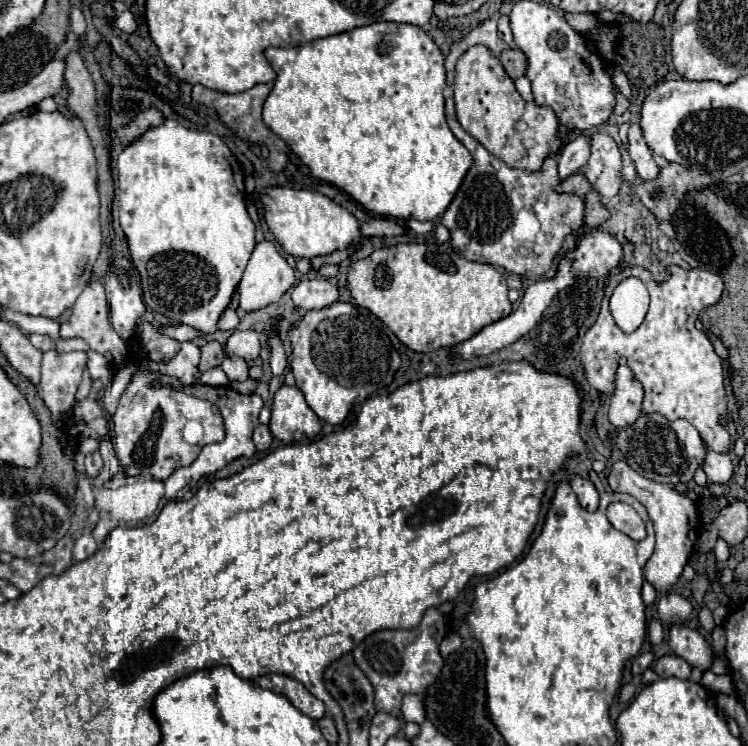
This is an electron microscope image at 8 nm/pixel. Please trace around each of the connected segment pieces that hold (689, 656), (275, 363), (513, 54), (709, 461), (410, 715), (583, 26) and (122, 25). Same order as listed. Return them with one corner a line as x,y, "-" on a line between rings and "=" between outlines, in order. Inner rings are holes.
672,626
668,646
676,656
684,658
690,666
698,666
702,670
708,670
712,666
710,644
698,630
692,630
688,626
=
270,338
270,346
272,346
272,356
270,356
270,366
272,366
272,374
274,376
280,376
280,374
284,374
284,370
286,370
286,354
284,354
284,348
282,348
282,344
280,344
280,340
278,338
=
518,48
500,52
498,60
500,60
500,64
504,66
504,70
508,72
508,76
512,80
524,76
524,72
526,72
526,56
522,56
522,52
518,52
=
708,450
702,468
712,484
726,484
732,478
732,460
728,454
722,456
718,452
=
406,694
402,700
402,716
404,720
414,720
422,724
426,718
426,706
424,706
424,696
420,694
=
566,13
565,19
574,28
574,30
583,34
589,32
598,24
598,18
591,14
=
126,10
126,12
122,12
120,16
116,16
116,26
122,30
122,32
134,32
136,30
136,22
134,22
134,16

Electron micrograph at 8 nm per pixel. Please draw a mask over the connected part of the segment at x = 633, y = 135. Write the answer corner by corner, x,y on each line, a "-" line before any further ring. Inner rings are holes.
634,122
628,130
628,154
634,160
638,176
642,180
654,180
658,176
658,166
654,162
650,148
642,138
642,130
638,128
638,122

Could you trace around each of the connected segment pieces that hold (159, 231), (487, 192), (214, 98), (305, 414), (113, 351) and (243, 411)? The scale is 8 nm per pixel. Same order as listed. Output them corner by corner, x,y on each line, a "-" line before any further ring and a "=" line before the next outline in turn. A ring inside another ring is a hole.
164,120
158,126
148,128
138,140
134,140
130,146
124,148
124,152
118,156
118,188
120,188
120,226
126,232
128,238
128,248
132,254
132,262
140,272
142,280
142,292
144,292
144,302
148,308
152,308
158,314
168,316
176,324
186,324
196,330
202,330
204,334
212,334
218,330
218,320
222,312
228,308
232,294
236,286
240,284
242,272
250,260
250,254
256,246
254,238
254,222
248,216
246,202
244,202
244,170
230,152
230,148
224,144
224,140
212,132
198,132
184,128
176,120
=
454,98
446,100
446,118
452,134
474,158
458,194
442,216
444,226
452,234
450,242
466,260
502,266
508,272
528,278
544,276
562,250
562,242
582,224
584,216
584,204
578,196
556,192
560,184
556,158
546,158
538,172
508,168
460,126
454,112
=
196,84
194,90
192,90
192,98
194,98
198,104
204,104
204,106
208,106
208,108
214,108
214,110
220,114
220,118
224,120
224,124
226,124
230,130
234,130
240,138
244,138
244,140
248,140
248,142
266,144
268,150
270,150
270,156
268,156
270,168
272,168
274,172
282,172
284,166
286,166
286,162
288,162
288,152
290,152
290,148
288,148
288,144
286,144
280,136
276,136
276,134
264,124
264,120
262,120
262,104
266,102
266,98
268,98
270,92
272,92
272,84
258,84
258,86
254,86
254,88
246,90
246,92
240,92
240,94
222,94
222,92
210,90
210,88
202,86
202,84
=
282,386
274,396
270,432
284,444
302,444
314,440
322,426
318,416
306,404
296,386
=
90,282
84,292
78,296
74,308
72,308
72,316
68,320
68,324
62,324
60,328
60,338
82,338
86,340
86,344
90,346
90,350
102,354
110,364
120,364
126,358
126,342
120,340
120,336
114,332
114,328
110,328
108,322
108,302
106,302
106,294
104,294
104,284
102,282
=
194,384
194,386
186,386
184,388
188,394
192,396
200,396
200,398
206,398
210,402
214,402
220,412
222,412
222,418
224,418
224,426
226,426
226,438
218,444
208,444
202,448
202,452
198,454
198,458
186,466
186,468
178,468
168,480
166,480
166,498
168,500
174,500
180,492
182,486
186,486
192,478
198,480
206,474
214,474
216,470
222,470
226,464
230,464
232,460
240,458
240,456
252,456
256,452
254,448
254,442
252,442
252,432
254,428
258,426
258,414
260,414
260,408
264,406
262,398
258,394
238,394
234,392
232,388
212,388
212,386
200,386
200,384

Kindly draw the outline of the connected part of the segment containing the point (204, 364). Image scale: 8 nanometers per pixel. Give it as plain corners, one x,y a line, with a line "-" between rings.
206,342
206,344
202,346
202,358
200,358
198,370
200,370
200,372
206,372
206,370
210,370
210,368
216,368
216,366
220,366
222,358
224,358
222,346
220,346
218,342

